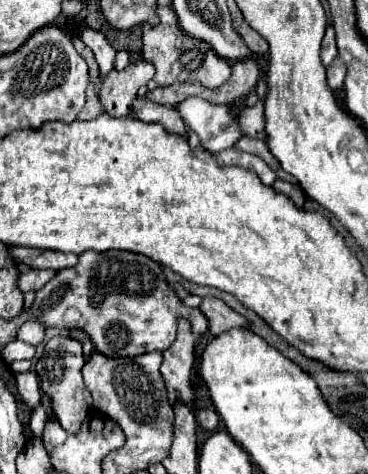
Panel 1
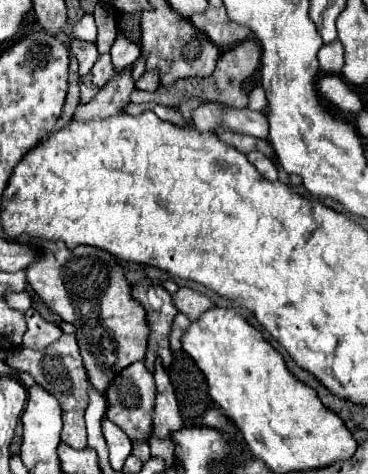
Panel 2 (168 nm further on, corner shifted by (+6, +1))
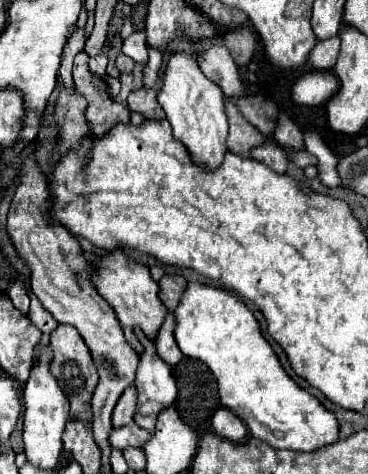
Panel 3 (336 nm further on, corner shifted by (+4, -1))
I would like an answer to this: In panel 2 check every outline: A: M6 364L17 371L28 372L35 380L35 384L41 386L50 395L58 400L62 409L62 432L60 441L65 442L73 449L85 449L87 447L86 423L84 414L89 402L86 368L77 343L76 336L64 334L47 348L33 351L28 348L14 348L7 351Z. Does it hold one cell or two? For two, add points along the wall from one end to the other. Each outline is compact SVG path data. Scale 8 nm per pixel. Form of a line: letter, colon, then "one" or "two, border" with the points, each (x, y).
A: one

